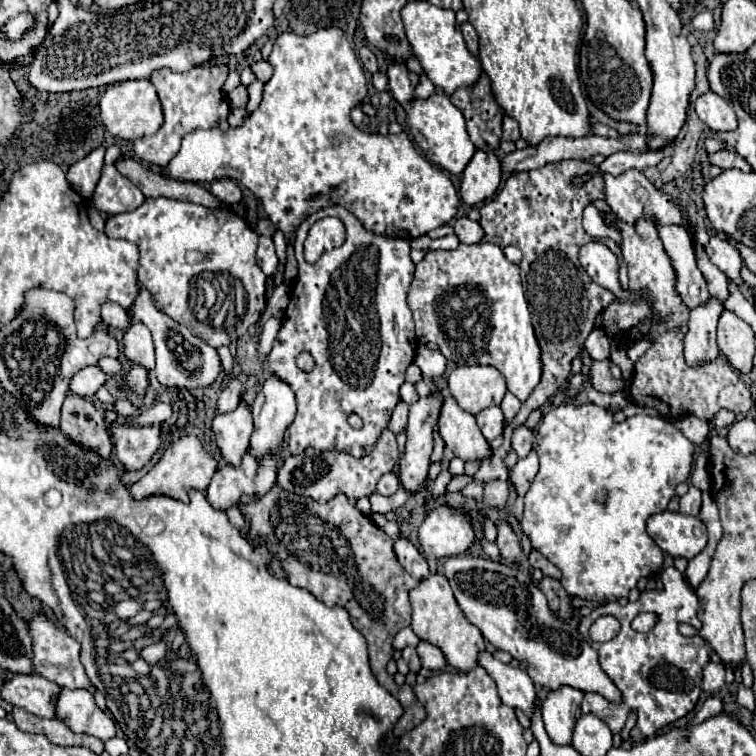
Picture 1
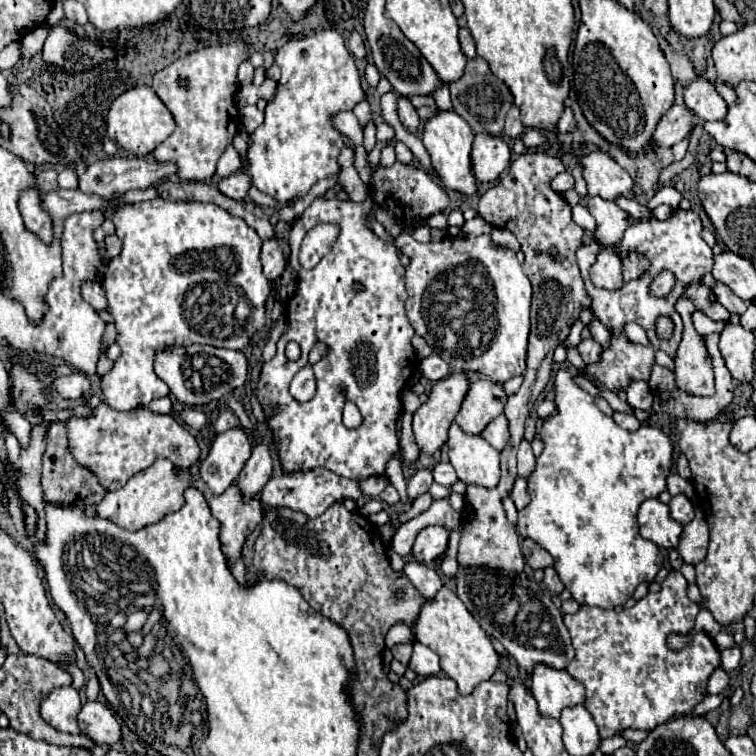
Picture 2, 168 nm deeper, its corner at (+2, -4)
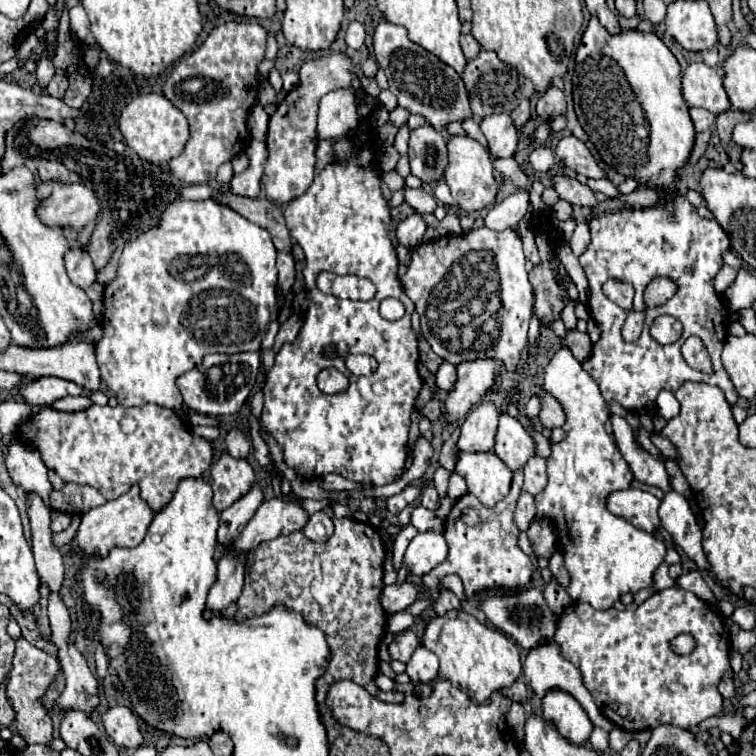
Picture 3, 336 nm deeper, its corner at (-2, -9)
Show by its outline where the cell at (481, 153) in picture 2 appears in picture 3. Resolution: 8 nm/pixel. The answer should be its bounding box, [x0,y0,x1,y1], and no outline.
[480,114,518,158]

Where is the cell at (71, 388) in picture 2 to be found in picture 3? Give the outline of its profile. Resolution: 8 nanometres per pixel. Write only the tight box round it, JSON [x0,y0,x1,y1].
[20,376,84,406]

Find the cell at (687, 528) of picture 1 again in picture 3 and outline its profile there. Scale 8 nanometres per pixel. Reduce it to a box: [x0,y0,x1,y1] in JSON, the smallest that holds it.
[608,488,660,534]

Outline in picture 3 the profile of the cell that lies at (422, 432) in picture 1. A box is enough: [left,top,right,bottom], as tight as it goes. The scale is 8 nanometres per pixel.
[444,360,498,424]

